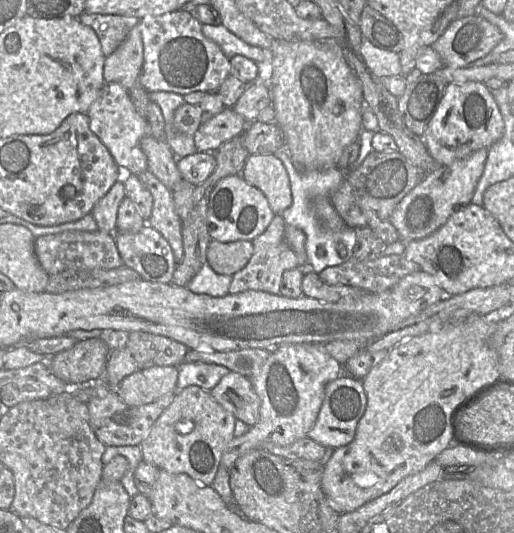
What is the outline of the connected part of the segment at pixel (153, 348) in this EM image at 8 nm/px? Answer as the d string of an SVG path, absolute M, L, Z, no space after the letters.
M143 331L130 332L126 348L134 358L137 369L178 366L189 350L179 341Z

